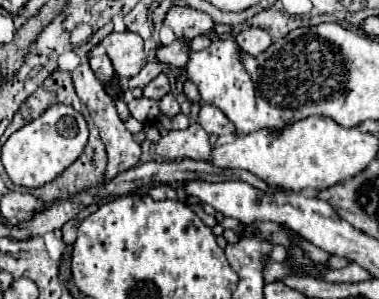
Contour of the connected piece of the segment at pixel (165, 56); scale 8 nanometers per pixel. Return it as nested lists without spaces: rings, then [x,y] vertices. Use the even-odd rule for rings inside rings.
[[[177,40],[177,42],[169,44],[169,46],[161,46],[161,48],[157,50],[157,58],[159,58],[161,62],[167,62],[167,64],[171,64],[171,66],[181,68],[181,66],[185,66],[187,60],[189,60],[189,44],[187,44],[185,40]]]

